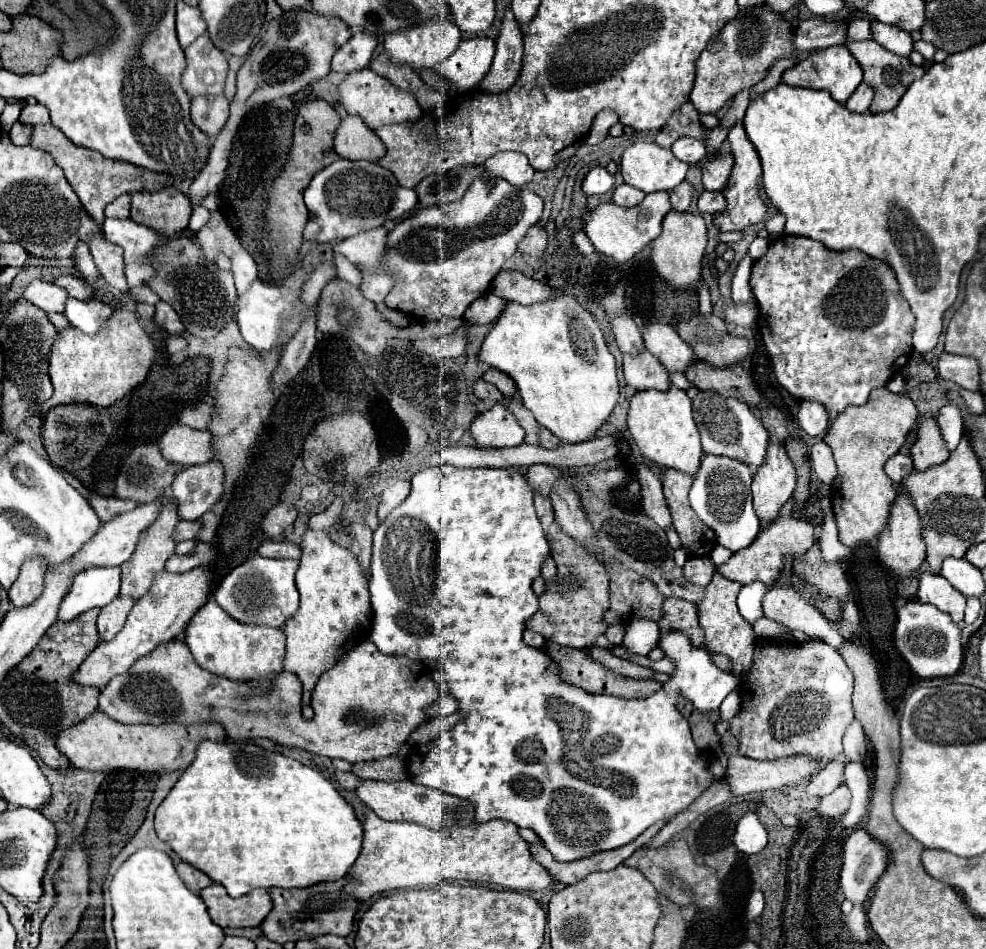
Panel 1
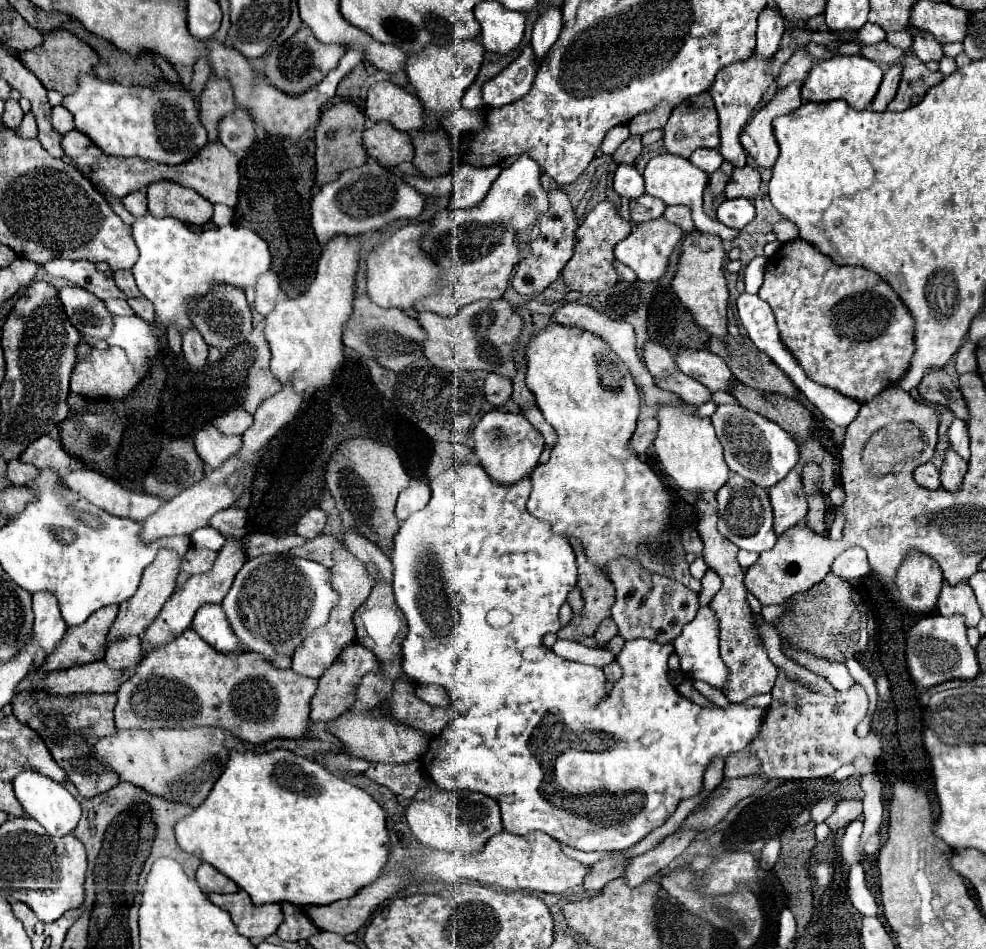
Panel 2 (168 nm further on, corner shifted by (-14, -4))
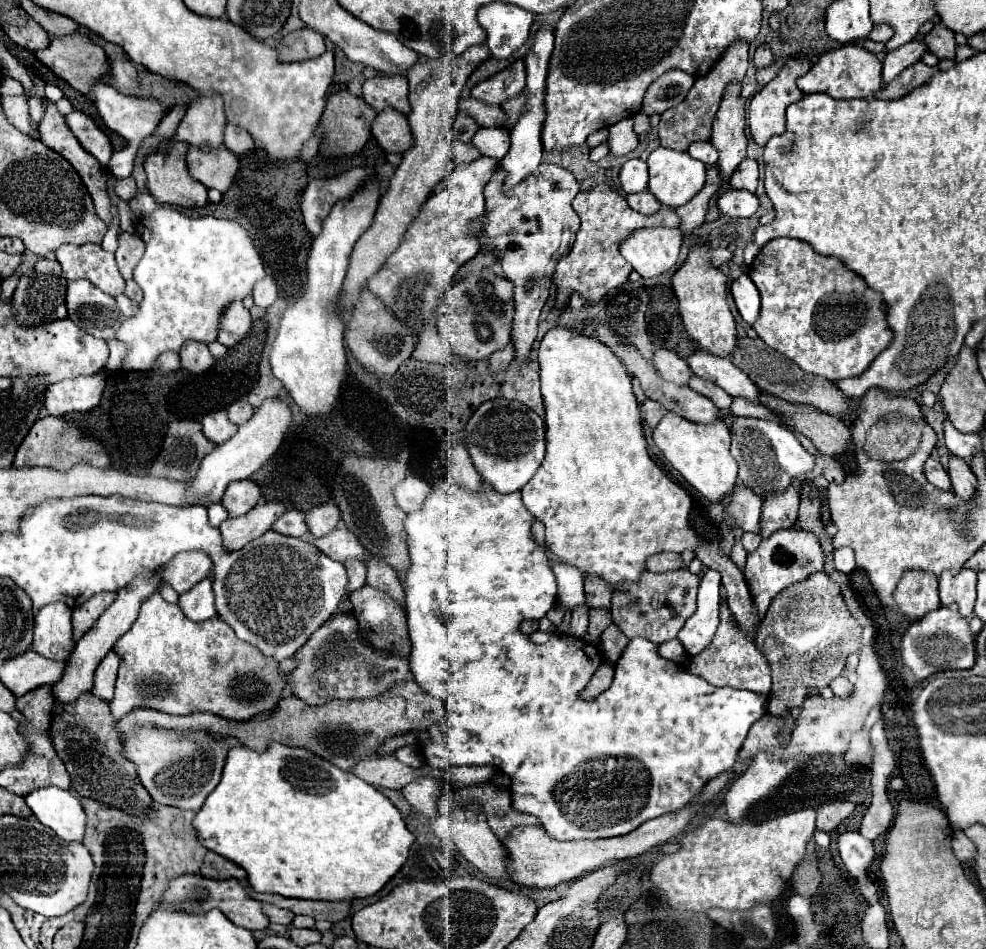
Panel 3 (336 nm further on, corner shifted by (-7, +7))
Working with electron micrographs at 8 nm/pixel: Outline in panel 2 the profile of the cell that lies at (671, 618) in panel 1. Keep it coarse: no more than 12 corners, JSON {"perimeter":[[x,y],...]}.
{"perimeter":[[708,570],[700,582],[700,606],[712,600],[722,582]]}

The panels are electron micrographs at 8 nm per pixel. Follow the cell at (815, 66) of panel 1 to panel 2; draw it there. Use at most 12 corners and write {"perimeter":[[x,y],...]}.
{"perimeter":[[862,54],[820,60],[802,84],[804,102],[846,100],[864,110],[882,68]]}

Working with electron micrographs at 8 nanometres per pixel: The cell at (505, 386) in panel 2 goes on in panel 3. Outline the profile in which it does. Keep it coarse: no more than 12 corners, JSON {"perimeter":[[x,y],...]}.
{"perimeter":[[513,341],[491,355],[491,369],[505,371],[515,357]]}

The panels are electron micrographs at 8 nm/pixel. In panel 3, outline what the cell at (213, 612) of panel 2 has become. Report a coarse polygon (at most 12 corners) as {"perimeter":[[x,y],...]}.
{"perimeter":[[203,579],[179,607],[191,621],[215,617],[211,579]]}

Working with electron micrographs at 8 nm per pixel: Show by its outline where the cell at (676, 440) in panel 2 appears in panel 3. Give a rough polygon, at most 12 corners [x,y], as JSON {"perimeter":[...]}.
{"perimeter":[[667,413],[653,441],[709,501],[733,493],[739,467],[723,421]]}

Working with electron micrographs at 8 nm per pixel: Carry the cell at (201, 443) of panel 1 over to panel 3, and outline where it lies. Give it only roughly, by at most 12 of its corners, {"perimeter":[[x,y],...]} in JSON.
{"perimeter":[[225,409],[201,419],[203,433],[215,445],[237,433]]}

